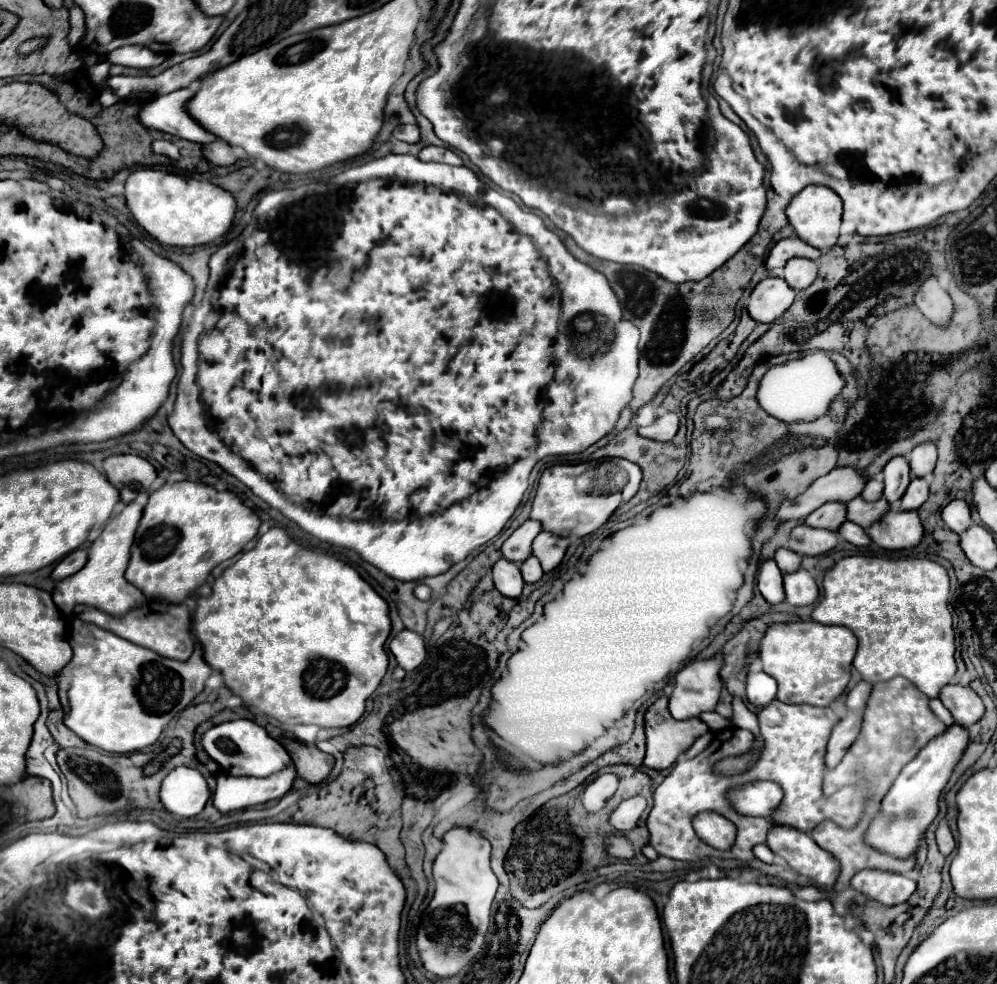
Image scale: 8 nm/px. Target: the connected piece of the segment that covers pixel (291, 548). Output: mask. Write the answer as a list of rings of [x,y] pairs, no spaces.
[[[274,527],[258,539],[258,545],[252,551],[242,553],[240,559],[214,581],[212,589],[214,591],[212,591],[210,599],[200,597],[200,603],[194,613],[194,621],[192,621],[192,633],[200,641],[200,645],[204,649],[204,659],[208,661],[208,665],[222,673],[226,687],[232,689],[232,693],[240,695],[246,705],[258,707],[268,717],[274,717],[282,723],[292,723],[292,725],[314,723],[318,727],[350,727],[362,717],[366,699],[378,689],[378,685],[388,669],[388,655],[384,651],[384,643],[392,631],[392,623],[388,617],[388,603],[358,575],[358,571],[354,571],[344,561],[338,561],[336,557],[302,549],[299,544],[286,535],[283,528]]]

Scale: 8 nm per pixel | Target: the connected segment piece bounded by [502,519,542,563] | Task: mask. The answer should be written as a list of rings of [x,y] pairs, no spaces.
[[[528,519],[526,523],[522,523],[502,545],[502,555],[508,559],[508,561],[514,561],[514,563],[522,563],[526,561],[530,555],[532,555],[532,541],[534,537],[542,531],[540,523],[538,521],[532,521]]]

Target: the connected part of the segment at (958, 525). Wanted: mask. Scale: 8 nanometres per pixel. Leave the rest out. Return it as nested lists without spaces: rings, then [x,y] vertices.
[[[954,499],[942,509],[942,519],[946,527],[950,527],[956,533],[964,533],[974,521],[972,521],[972,509],[964,499]]]

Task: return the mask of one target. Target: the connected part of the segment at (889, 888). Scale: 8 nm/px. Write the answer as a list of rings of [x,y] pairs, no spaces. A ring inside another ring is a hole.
[[[864,869],[852,877],[850,885],[864,893],[866,897],[882,903],[882,905],[898,905],[904,903],[916,889],[916,881],[898,873]]]

